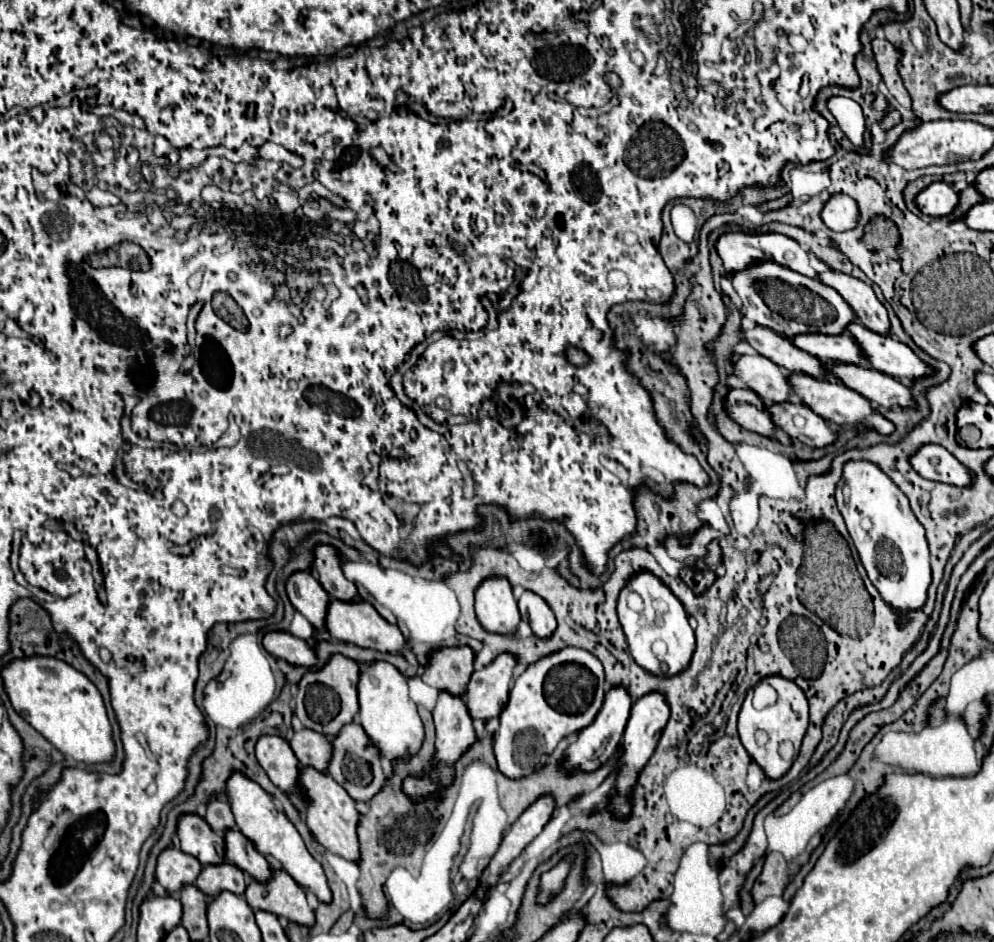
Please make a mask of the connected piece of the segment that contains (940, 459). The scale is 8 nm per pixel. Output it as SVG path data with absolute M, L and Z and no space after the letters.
M922 445L914 455L908 457L908 463L918 475L932 481L950 485L972 483L972 475L962 467L962 463L940 445Z

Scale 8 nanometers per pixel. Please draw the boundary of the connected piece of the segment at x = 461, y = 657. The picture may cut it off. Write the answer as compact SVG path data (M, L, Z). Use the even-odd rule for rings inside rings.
M468 645L436 649L428 655L428 665L424 665L422 681L454 695L464 693L468 675L474 671L474 651Z

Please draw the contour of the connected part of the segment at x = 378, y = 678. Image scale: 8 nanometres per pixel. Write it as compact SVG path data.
M372 661L368 665L362 665L358 681L358 701L360 701L360 711L356 719L362 723L372 743L380 747L382 755L386 755L390 761L398 757L408 759L412 753L420 749L424 727L418 717L414 701L408 697L406 677L394 665L386 661Z

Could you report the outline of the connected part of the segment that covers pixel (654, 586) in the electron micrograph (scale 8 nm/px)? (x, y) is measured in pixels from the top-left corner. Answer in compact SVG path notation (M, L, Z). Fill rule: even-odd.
M640 571L626 581L626 587L620 591L616 605L618 621L628 639L630 655L634 661L656 673L656 675L676 675L688 667L688 659L694 651L694 631L688 623L688 615L680 599L650 571ZM630 593L640 597L640 605L632 605Z

